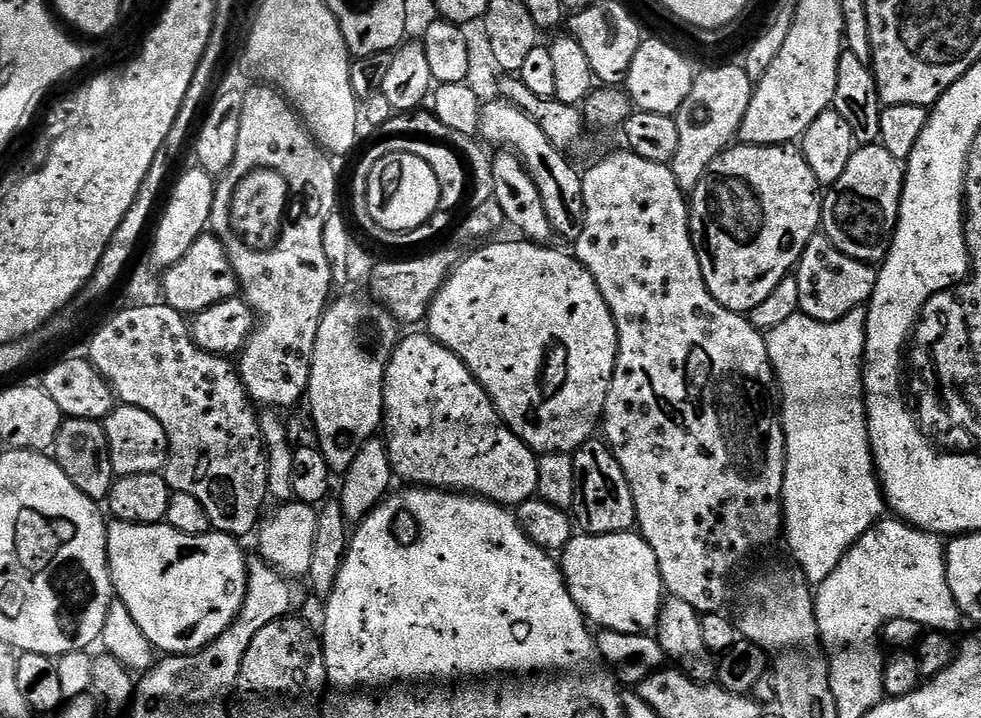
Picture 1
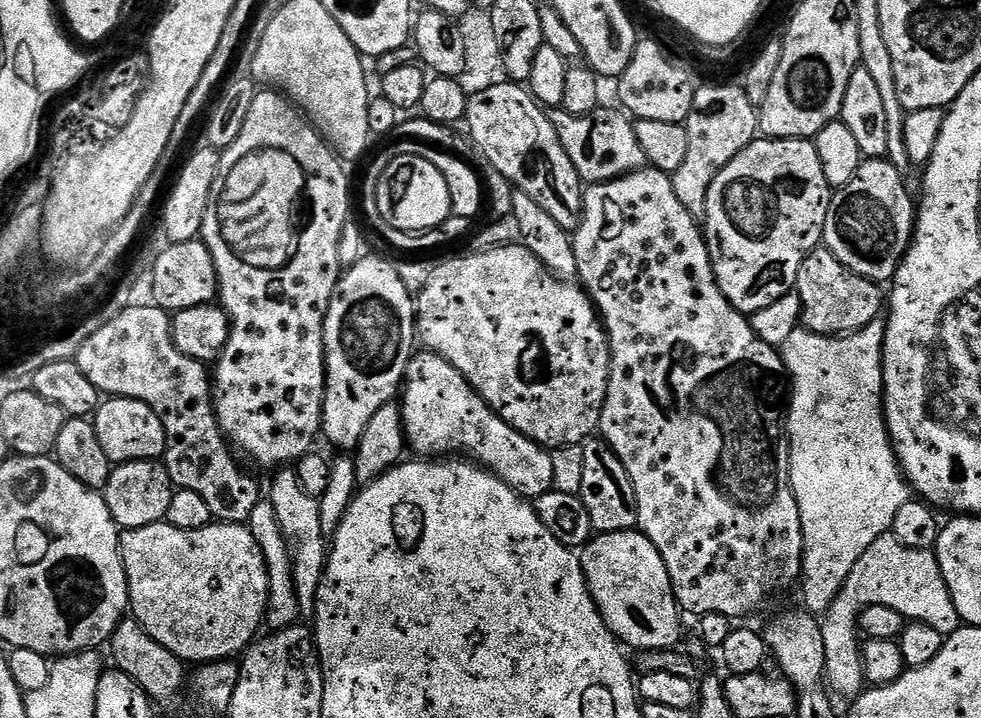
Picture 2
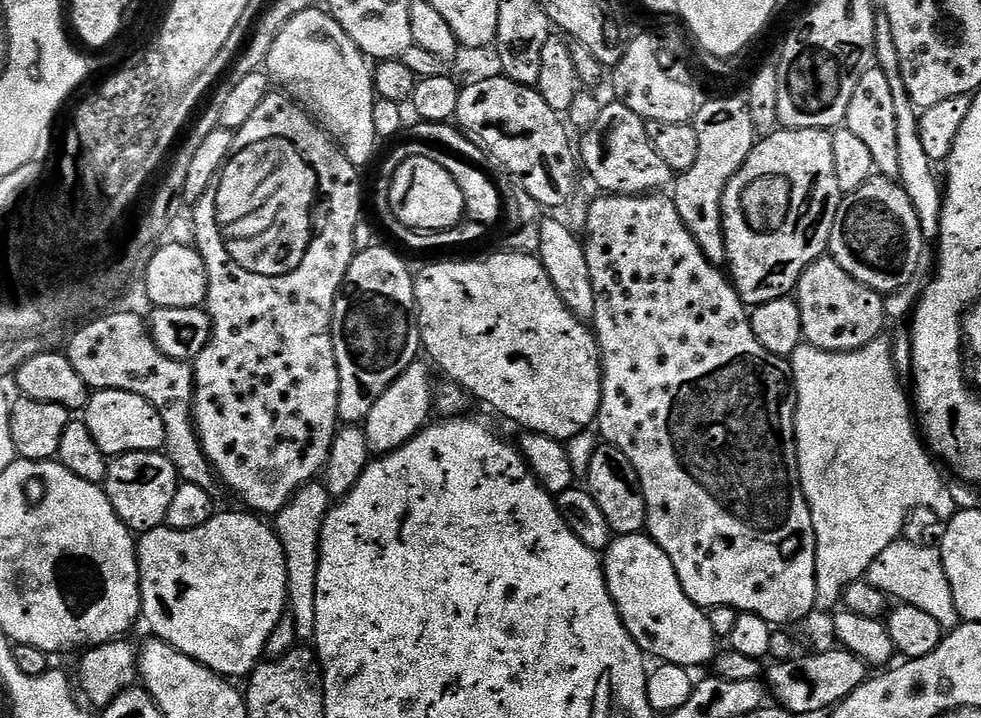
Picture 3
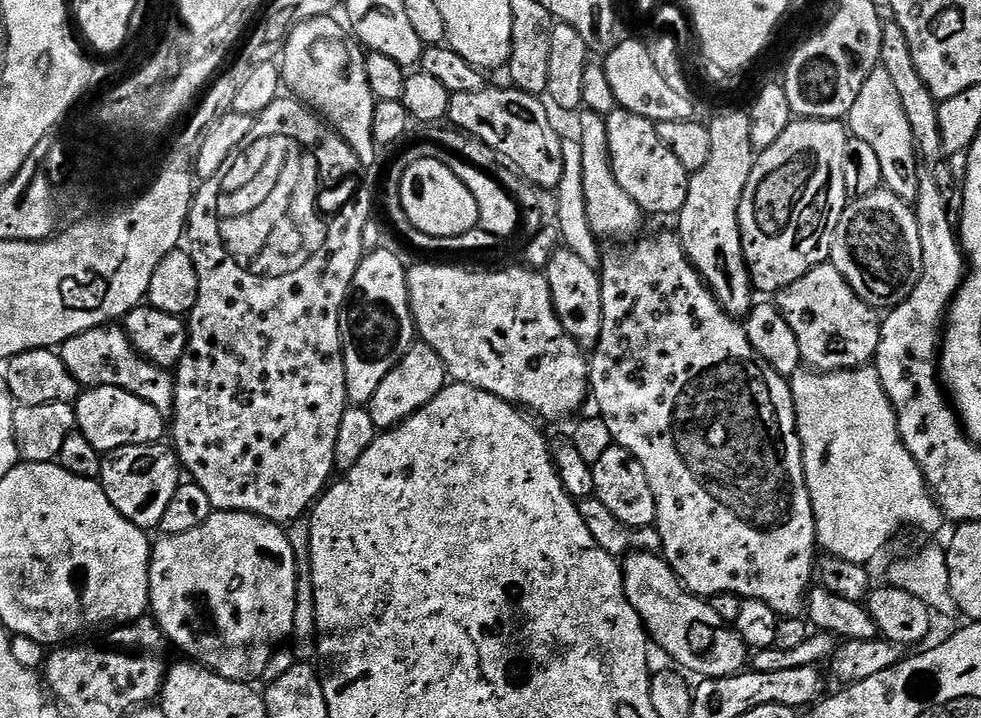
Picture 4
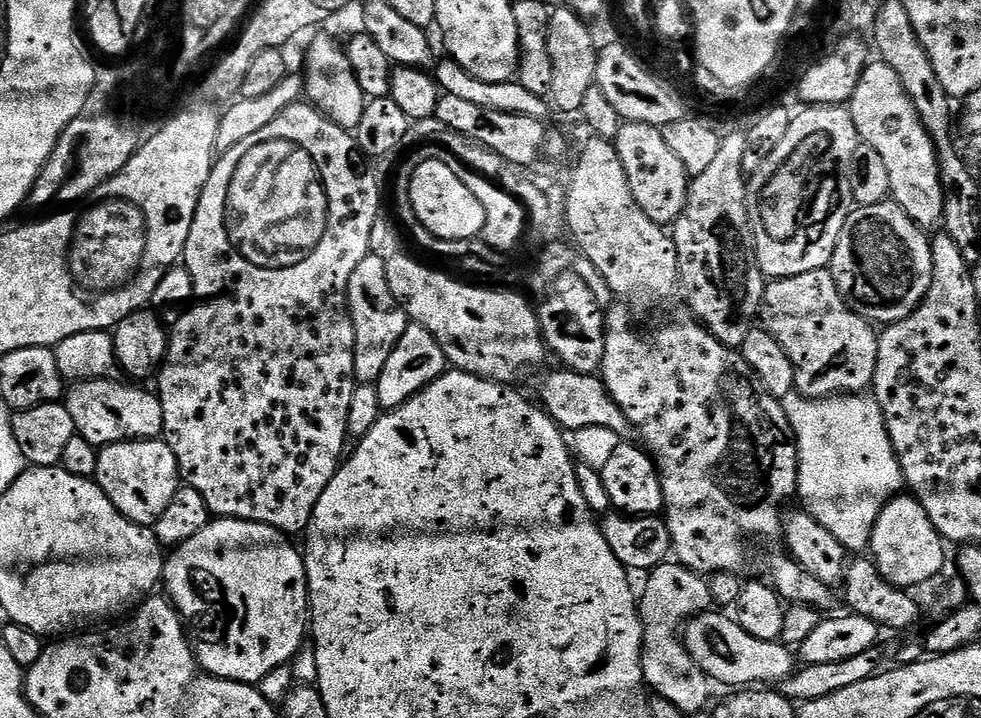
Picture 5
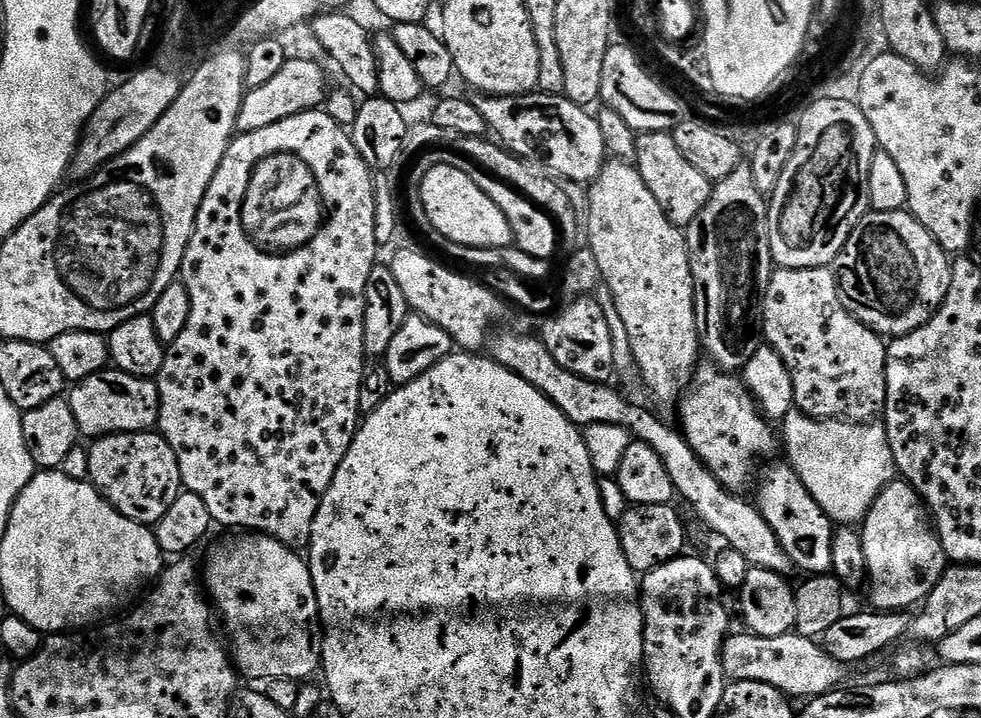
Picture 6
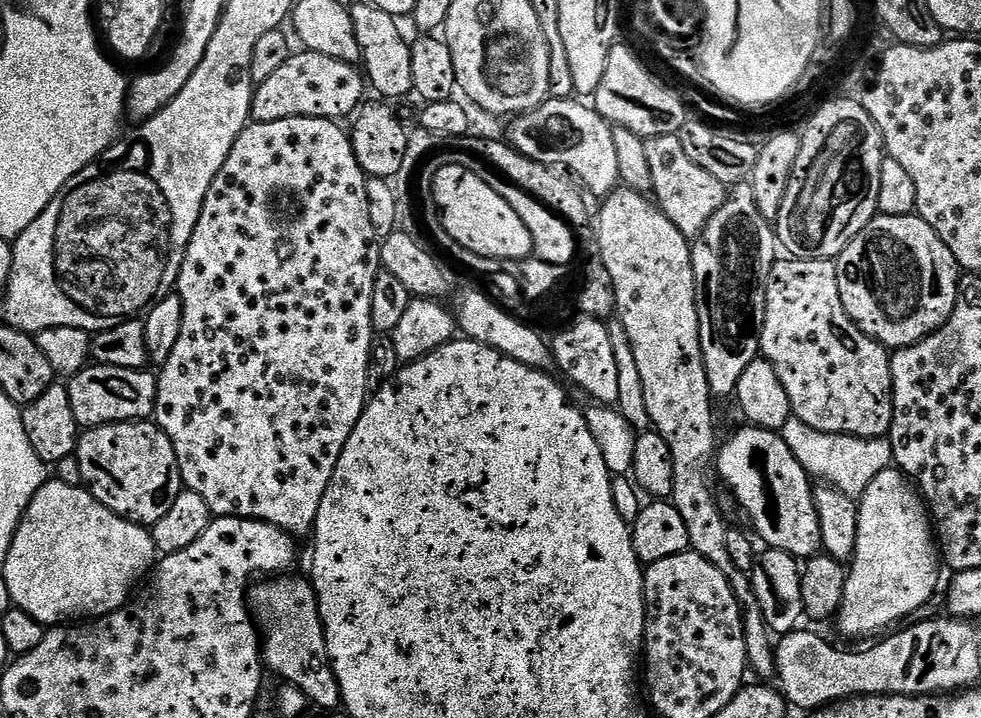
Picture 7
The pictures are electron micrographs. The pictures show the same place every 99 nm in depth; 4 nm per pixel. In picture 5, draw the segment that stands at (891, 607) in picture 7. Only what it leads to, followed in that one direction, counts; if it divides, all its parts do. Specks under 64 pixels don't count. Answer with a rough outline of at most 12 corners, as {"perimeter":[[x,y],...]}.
{"perimeter":[[911,494],[872,528],[874,567],[916,590],[944,568],[946,541]]}

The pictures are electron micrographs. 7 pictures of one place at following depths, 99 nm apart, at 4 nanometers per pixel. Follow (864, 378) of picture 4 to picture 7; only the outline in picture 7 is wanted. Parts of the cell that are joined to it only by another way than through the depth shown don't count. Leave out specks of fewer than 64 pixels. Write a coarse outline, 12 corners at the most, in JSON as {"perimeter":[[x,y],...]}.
{"perimeter":[[790,419],[786,446],[809,477],[859,498],[893,467],[892,441]]}

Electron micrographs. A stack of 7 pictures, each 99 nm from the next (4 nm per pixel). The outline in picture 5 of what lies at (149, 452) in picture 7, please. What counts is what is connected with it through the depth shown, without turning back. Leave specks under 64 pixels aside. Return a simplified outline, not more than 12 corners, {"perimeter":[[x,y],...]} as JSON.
{"perimeter":[[163,439],[99,449],[95,481],[127,520],[155,525],[182,487]]}

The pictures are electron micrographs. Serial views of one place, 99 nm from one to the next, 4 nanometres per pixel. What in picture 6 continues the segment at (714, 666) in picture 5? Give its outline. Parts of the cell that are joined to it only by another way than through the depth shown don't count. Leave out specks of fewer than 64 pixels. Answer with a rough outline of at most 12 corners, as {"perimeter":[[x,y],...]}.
{"perimeter":[[795,631],[729,635],[729,681],[789,698],[837,691],[845,665]]}

